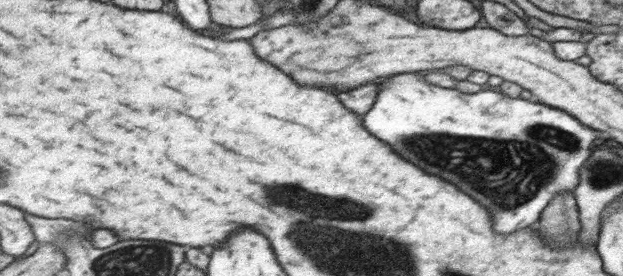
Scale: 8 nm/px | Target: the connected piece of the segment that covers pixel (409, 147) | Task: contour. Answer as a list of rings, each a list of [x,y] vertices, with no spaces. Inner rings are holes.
[[[416,72],[390,76],[379,85],[379,94],[372,109],[362,115],[366,130],[374,133],[374,137],[382,137],[382,141],[388,145],[394,145],[394,149],[398,149],[406,161],[418,165],[422,171],[438,175],[452,185],[460,185],[460,189],[470,193],[470,197],[478,195],[478,201],[482,201],[482,205],[490,209],[490,217],[494,217],[494,229],[504,235],[538,221],[540,213],[545,211],[554,196],[564,192],[573,193],[580,184],[586,161],[594,153],[594,144],[606,137],[605,133],[592,130],[564,110],[533,99],[526,101],[520,97],[508,97],[496,88],[462,93],[458,88],[446,89],[432,85]],[[496,139],[502,143],[500,147],[480,147],[480,143]]]

